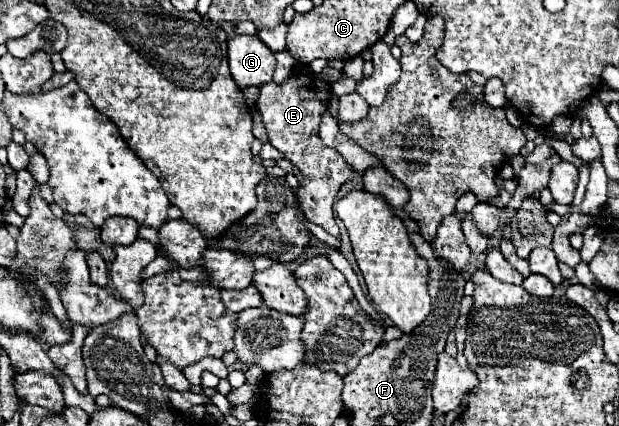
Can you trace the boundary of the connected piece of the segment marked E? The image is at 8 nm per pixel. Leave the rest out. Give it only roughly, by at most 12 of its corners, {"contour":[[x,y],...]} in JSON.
{"contour":[[313,72],[263,84],[271,146],[303,174],[309,222],[339,236],[331,206],[353,170],[319,138],[331,86]]}

